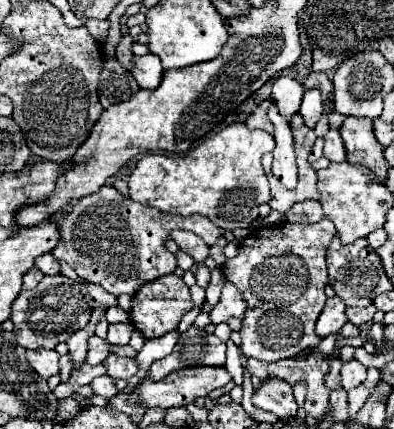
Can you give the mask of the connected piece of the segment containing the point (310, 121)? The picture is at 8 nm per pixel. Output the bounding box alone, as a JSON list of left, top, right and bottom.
[299,89,323,127]

